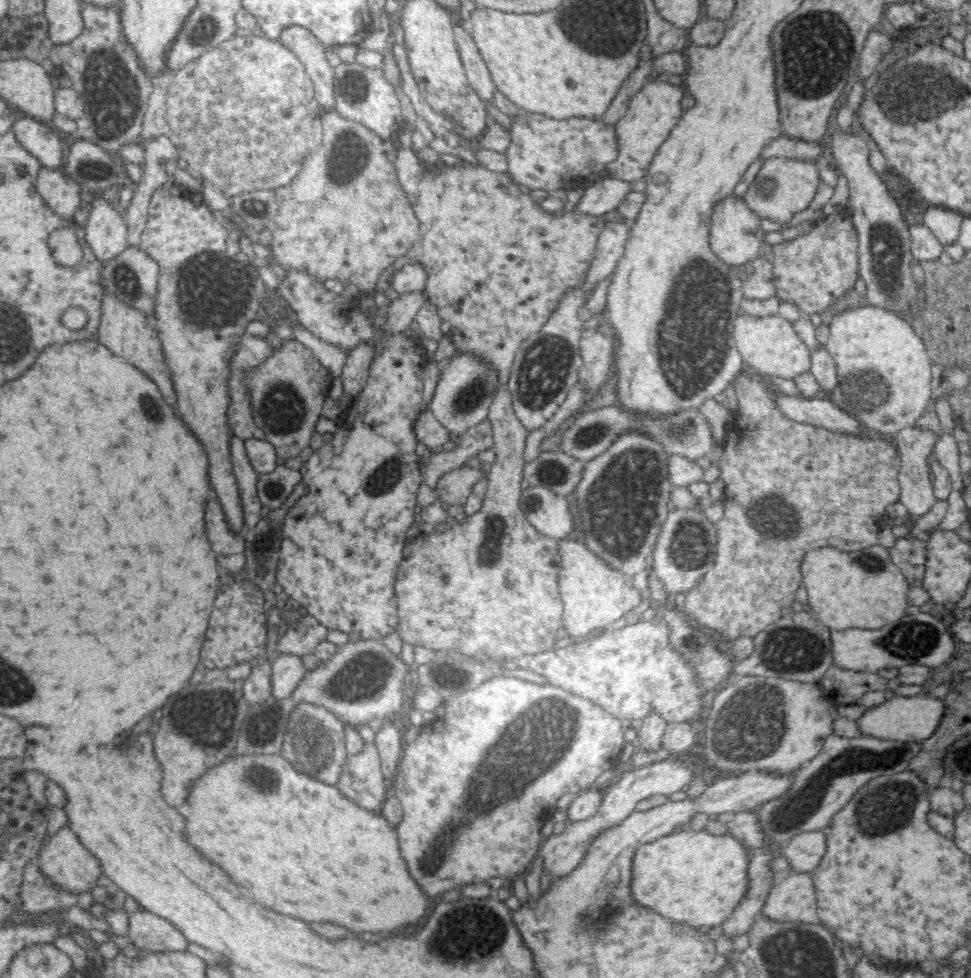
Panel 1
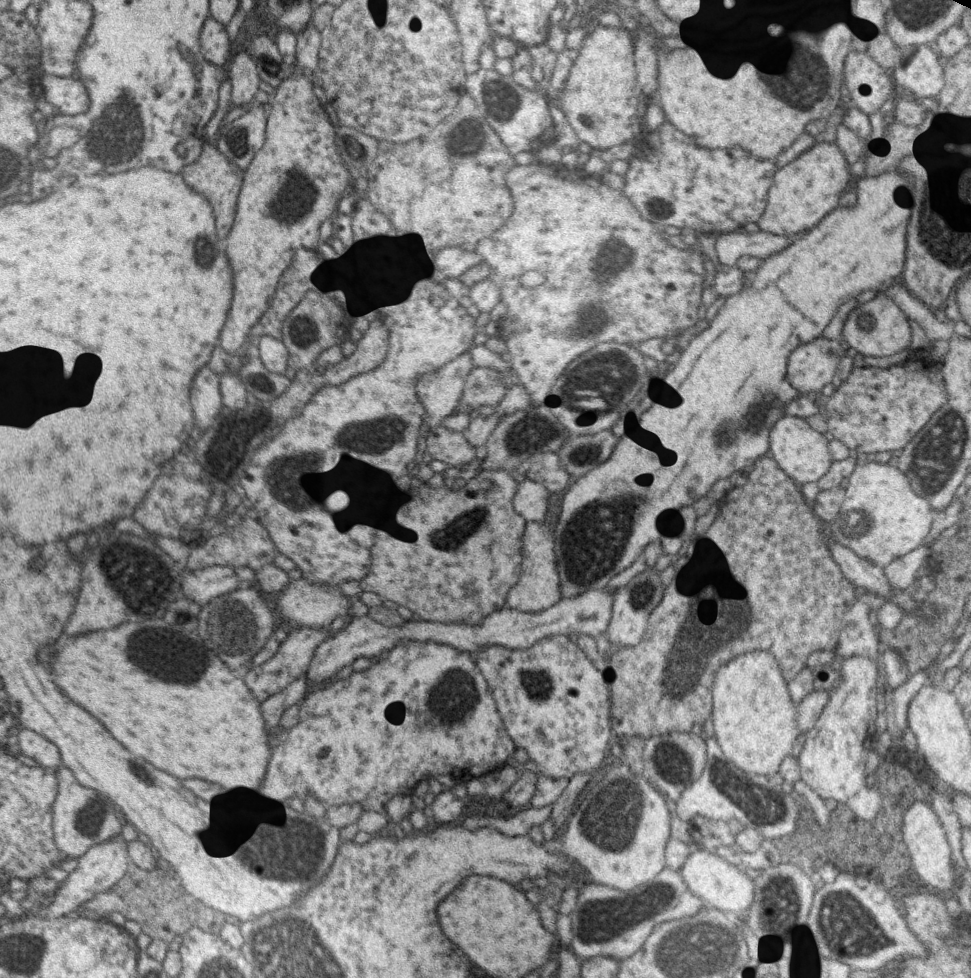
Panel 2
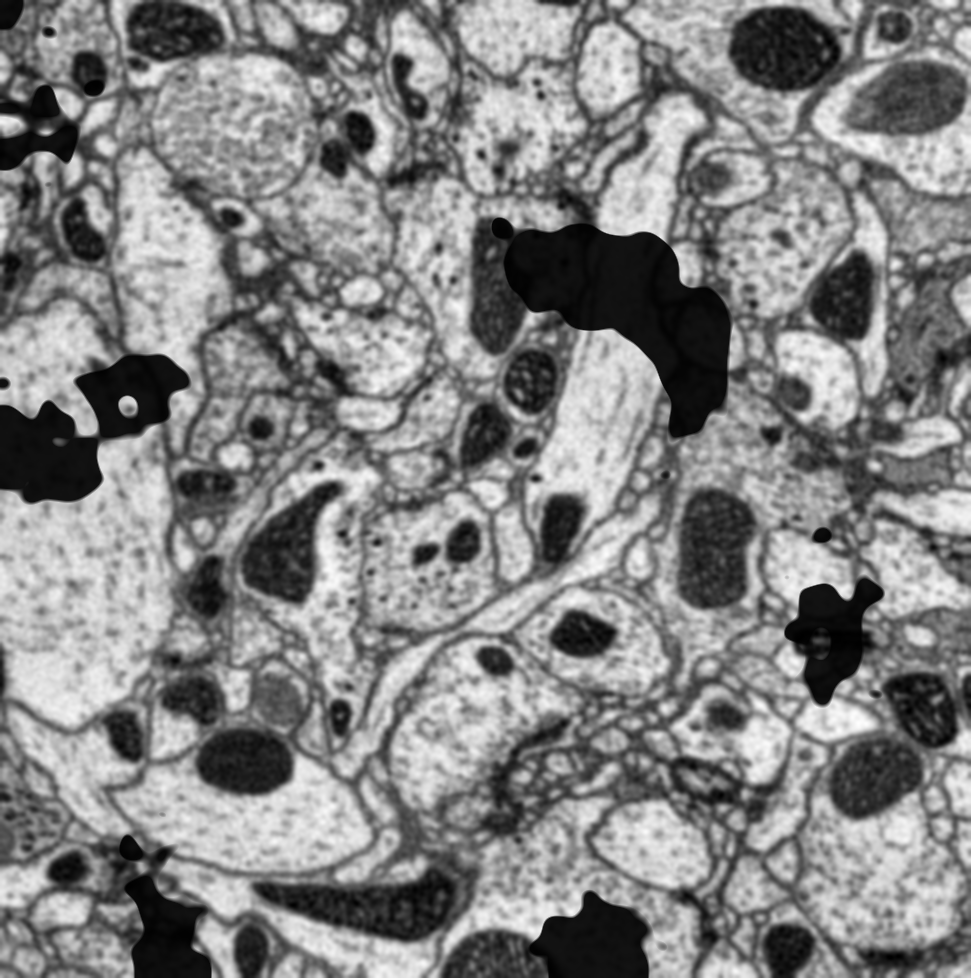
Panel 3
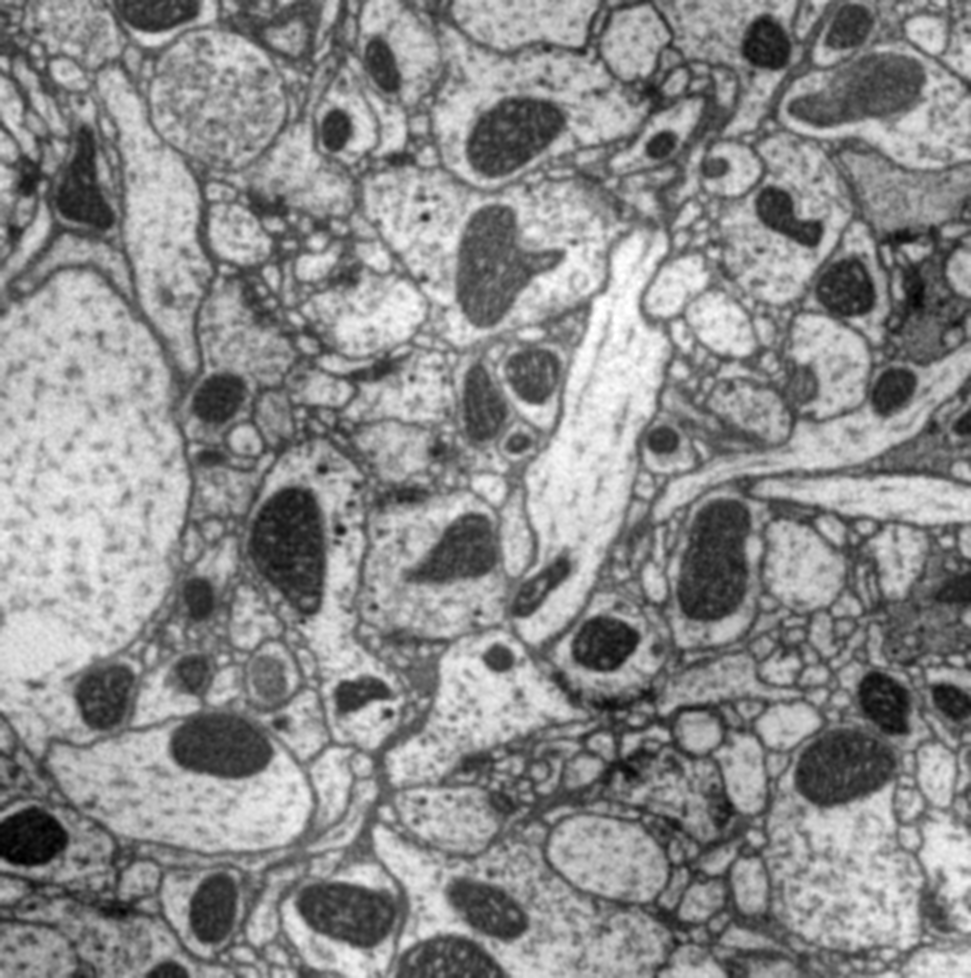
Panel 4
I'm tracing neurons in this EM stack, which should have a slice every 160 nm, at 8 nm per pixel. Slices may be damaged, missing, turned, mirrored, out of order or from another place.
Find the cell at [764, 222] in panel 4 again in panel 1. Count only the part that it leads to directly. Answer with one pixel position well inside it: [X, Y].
[811, 273]

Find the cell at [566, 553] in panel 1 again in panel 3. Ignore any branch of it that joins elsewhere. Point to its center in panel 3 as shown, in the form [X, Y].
[515, 560]

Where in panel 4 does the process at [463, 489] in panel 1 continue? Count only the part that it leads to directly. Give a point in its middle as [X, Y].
[396, 450]

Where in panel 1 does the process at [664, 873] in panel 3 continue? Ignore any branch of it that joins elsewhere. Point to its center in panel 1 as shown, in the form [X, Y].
[697, 879]

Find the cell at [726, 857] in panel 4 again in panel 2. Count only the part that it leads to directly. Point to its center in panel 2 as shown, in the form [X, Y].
[614, 924]

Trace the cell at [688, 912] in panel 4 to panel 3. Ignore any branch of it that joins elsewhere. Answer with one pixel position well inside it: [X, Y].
[749, 889]

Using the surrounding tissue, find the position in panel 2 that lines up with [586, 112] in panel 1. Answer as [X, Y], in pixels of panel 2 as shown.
[749, 170]

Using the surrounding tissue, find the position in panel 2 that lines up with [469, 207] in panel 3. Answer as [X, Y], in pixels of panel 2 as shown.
[595, 213]

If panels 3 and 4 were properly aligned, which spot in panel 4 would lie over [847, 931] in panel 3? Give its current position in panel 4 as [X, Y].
[825, 940]

